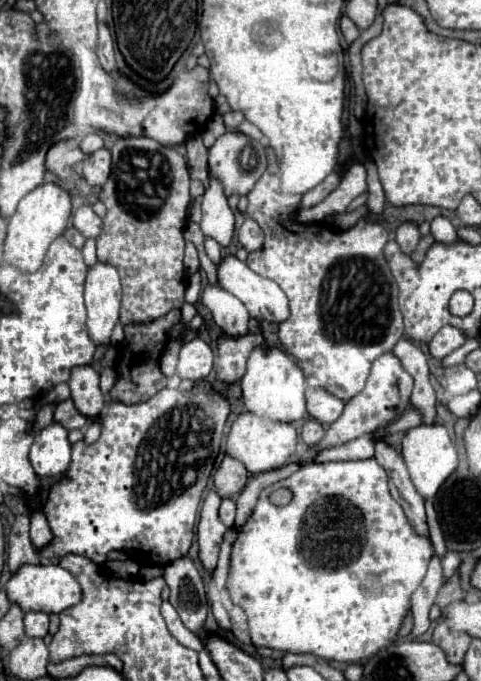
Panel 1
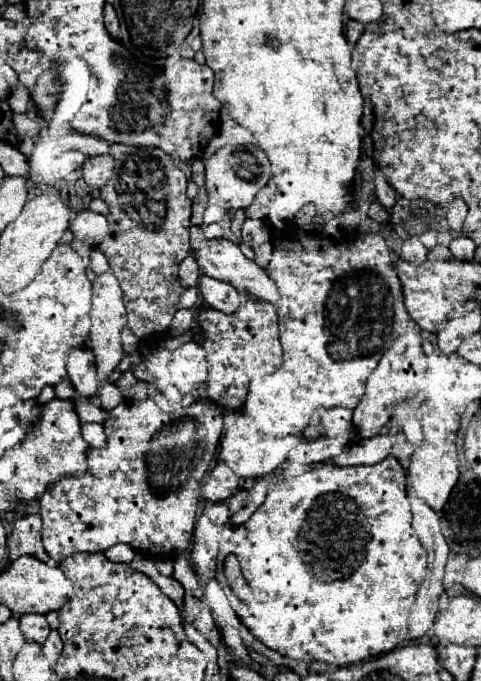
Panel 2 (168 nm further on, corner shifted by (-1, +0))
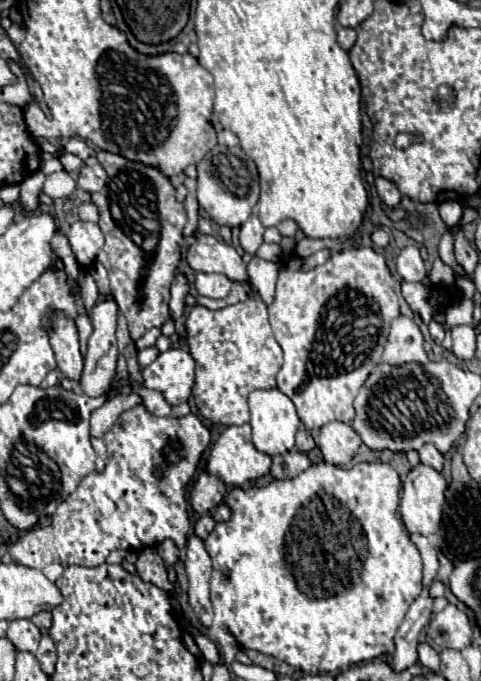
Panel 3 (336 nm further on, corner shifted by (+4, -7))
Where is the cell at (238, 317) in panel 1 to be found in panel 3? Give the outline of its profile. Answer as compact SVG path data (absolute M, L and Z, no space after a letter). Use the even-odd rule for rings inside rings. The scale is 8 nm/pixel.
M197 273L197 293L213 299L225 299L231 289L231 281L219 273Z

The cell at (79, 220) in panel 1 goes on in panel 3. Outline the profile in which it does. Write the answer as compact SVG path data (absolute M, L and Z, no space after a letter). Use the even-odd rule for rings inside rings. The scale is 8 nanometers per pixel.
M75 221L67 233L73 255L79 263L79 267L89 269L95 263L95 257L99 249L103 247L103 235L97 223L85 223L85 221Z

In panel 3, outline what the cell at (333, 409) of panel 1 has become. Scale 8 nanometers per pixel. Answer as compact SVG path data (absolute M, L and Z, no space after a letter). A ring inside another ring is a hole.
M327 423L325 427L321 427L319 449L327 463L347 465L349 461L353 461L359 447L361 439L347 423Z

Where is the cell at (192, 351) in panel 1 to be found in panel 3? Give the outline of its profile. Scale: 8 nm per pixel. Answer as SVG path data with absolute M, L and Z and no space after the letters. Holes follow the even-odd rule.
M169 349L161 353L149 367L143 369L147 389L163 393L169 405L189 401L195 379L195 361L183 349Z

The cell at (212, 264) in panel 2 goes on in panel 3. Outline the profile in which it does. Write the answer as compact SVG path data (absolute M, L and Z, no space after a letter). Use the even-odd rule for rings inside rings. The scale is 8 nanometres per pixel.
M195 235L193 245L189 245L187 263L195 271L203 273L223 273L229 279L237 281L249 281L245 275L245 263L241 255L227 243L215 239L213 235Z

